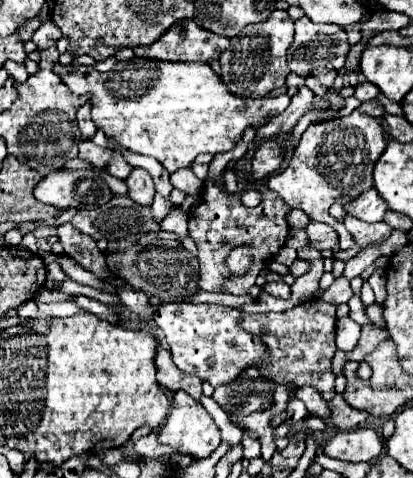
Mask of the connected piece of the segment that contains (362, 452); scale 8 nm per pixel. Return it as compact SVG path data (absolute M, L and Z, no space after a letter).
M369 428L337 432L325 444L325 454L343 462L375 462L381 452L383 440Z

